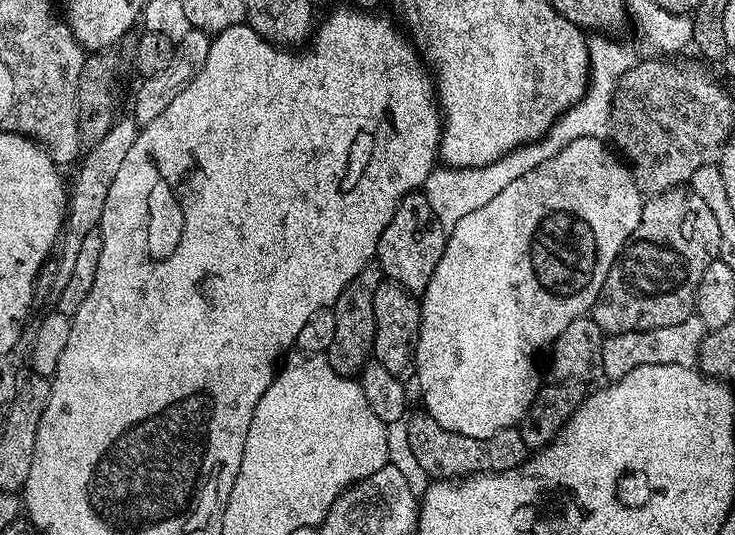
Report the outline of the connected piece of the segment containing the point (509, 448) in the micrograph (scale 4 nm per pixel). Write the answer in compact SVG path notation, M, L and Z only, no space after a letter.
M417 412L417 416L407 417L410 450L414 450L422 470L426 470L432 480L450 480L481 472L505 472L519 466L530 455L526 442L522 442L519 427L498 430L498 434L479 440L466 438L454 430L446 430L446 426L438 426L438 422L434 422L427 412Z

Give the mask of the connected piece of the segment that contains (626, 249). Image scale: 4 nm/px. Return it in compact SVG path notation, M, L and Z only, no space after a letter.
M691 186L671 188L657 196L647 197L642 218L627 244L620 249L620 256L614 266L610 266L610 274L606 274L606 282L598 294L590 318L601 332L610 336L662 330L662 326L678 326L678 322L686 322L686 318L695 313L698 282L702 282L706 266L710 266L710 262L718 259L719 255L718 222L710 206L706 206L706 202L694 194Z

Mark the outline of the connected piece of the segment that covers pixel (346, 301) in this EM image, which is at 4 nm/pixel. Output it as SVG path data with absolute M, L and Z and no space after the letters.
M373 262L367 264L358 274L354 274L352 281L338 294L331 310L334 314L334 342L326 353L328 364L340 376L359 377L361 368L369 363L372 356L374 342L374 294L378 286L385 283L386 277L380 271L380 265Z

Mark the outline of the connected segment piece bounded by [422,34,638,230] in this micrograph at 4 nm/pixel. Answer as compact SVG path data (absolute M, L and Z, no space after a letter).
M592 34L587 37L588 42L588 89L584 97L570 110L566 110L552 123L552 129L547 136L536 140L532 144L523 144L515 148L510 154L490 162L486 166L477 168L449 168L437 166L426 178L422 189L426 202L430 202L430 210L434 210L434 218L446 230L450 230L466 214L486 206L490 198L497 196L504 187L510 186L522 174L530 174L542 162L554 158L558 150L570 146L578 138L604 138L609 135L612 122L612 99L614 90L618 86L618 78L630 70L638 59L638 53L628 44L619 44L616 38L609 38L604 34Z

